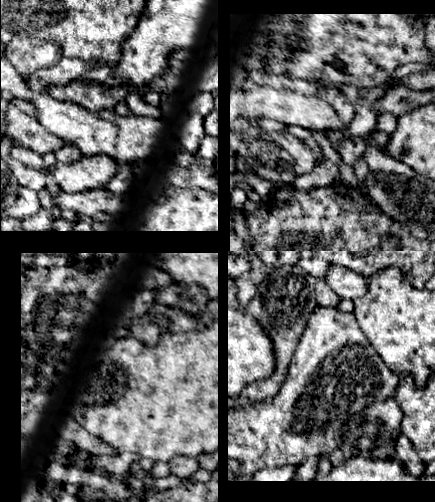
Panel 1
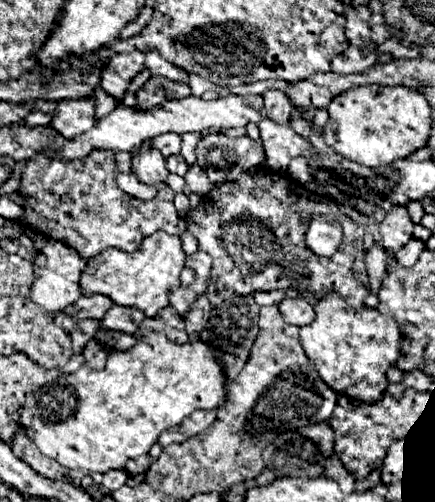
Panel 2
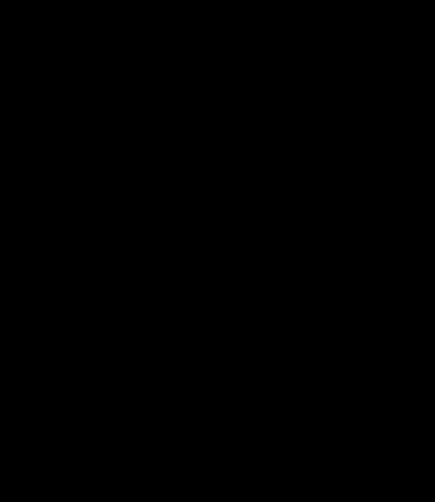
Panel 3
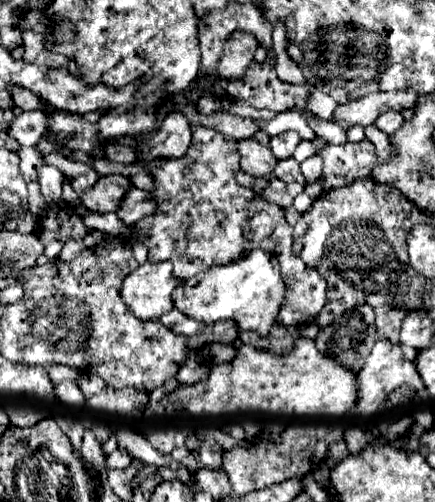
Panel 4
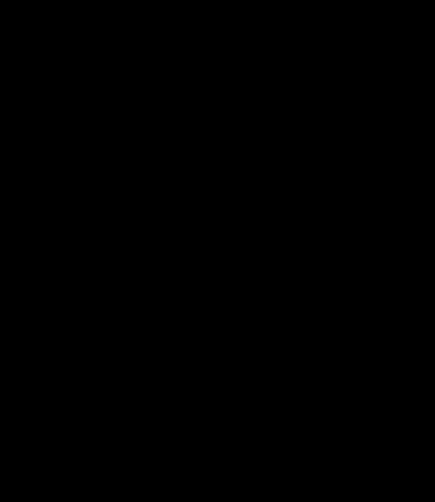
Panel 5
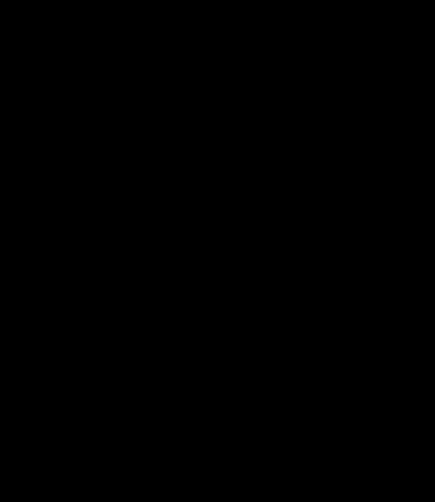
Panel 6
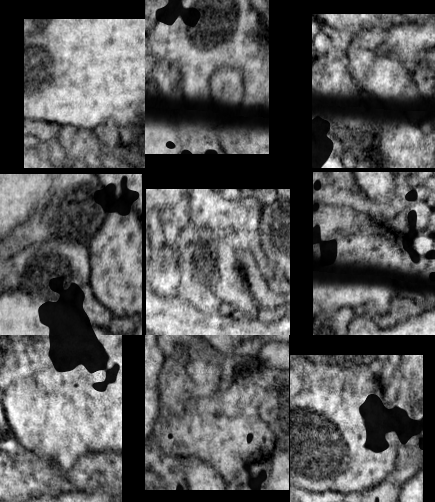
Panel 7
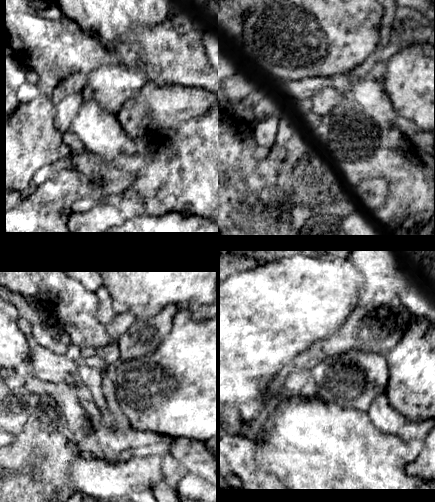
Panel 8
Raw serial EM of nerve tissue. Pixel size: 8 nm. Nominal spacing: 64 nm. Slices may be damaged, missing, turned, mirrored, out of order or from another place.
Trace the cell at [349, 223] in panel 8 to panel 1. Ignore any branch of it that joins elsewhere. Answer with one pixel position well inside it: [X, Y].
[326, 297]

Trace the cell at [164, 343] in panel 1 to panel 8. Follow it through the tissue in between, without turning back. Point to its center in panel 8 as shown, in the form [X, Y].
[225, 342]

